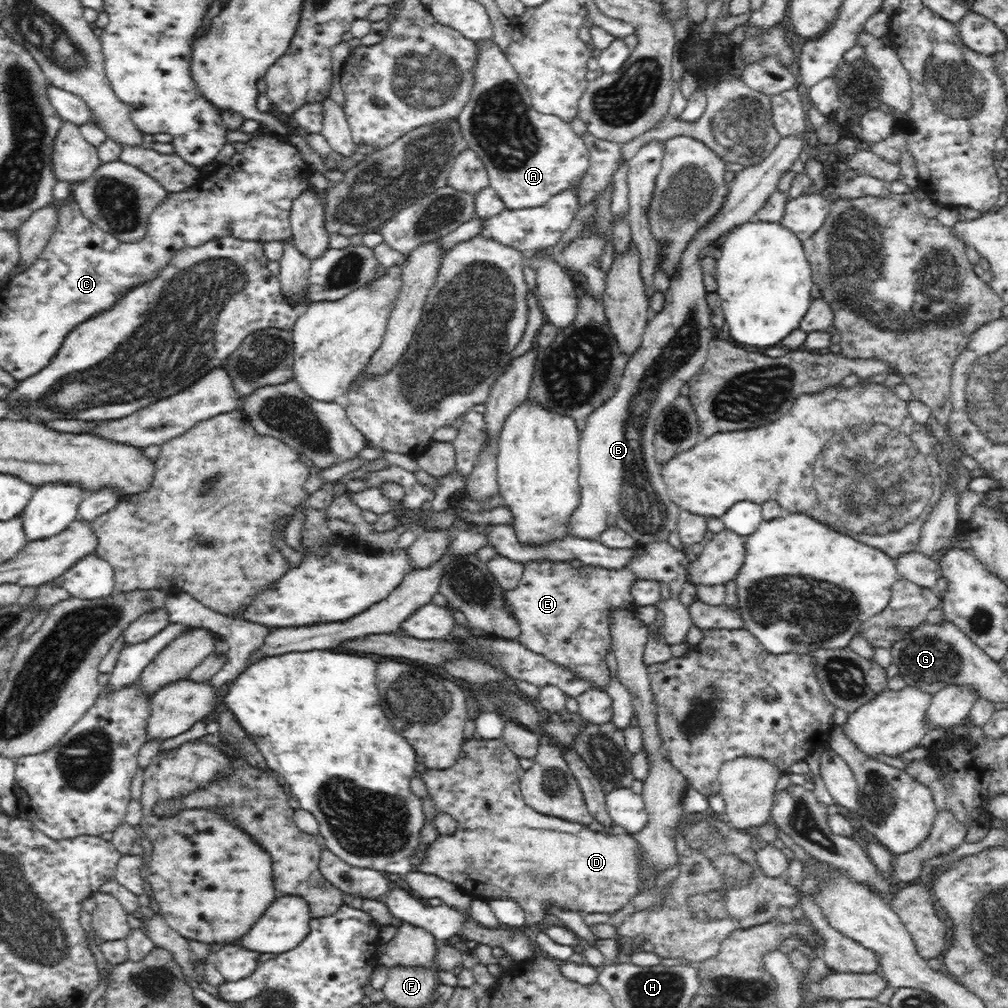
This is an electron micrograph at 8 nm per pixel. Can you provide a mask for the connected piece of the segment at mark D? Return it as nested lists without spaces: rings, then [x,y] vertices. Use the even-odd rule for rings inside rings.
[[[502,738],[498,739],[482,739],[482,740],[470,740],[463,744],[461,749],[461,756],[456,760],[454,766],[448,767],[444,770],[428,769],[422,773],[422,780],[426,782],[428,786],[428,794],[432,797],[432,800],[436,803],[436,808],[439,812],[444,814],[450,814],[450,816],[456,816],[456,822],[458,822],[458,830],[454,836],[440,836],[438,835],[433,841],[428,844],[430,848],[426,848],[426,856],[422,860],[422,864],[418,866],[420,871],[426,874],[433,874],[444,880],[450,880],[456,886],[460,886],[462,890],[466,890],[468,894],[474,894],[474,896],[480,896],[480,898],[486,898],[486,900],[496,900],[496,898],[504,898],[509,896],[513,898],[522,907],[525,913],[525,921],[528,924],[538,924],[544,920],[544,912],[546,908],[550,908],[551,904],[556,904],[564,910],[578,910],[578,912],[604,912],[612,914],[624,908],[627,904],[630,904],[630,900],[634,896],[648,892],[652,888],[655,888],[658,876],[662,870],[649,867],[646,869],[646,865],[642,863],[642,849],[639,847],[639,842],[625,832],[597,832],[589,829],[587,825],[583,825],[577,822],[568,821],[568,819],[561,819],[552,815],[545,815],[536,812],[532,807],[525,803],[525,800],[521,796],[520,782],[525,774],[525,770],[519,763],[519,758],[516,757],[508,748],[507,743]]]

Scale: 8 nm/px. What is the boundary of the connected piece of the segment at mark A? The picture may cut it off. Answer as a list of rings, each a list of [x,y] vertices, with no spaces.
[[[484,42],[479,46],[477,63],[475,64],[473,71],[475,75],[473,89],[471,90],[469,101],[459,114],[458,126],[460,127],[460,134],[462,134],[462,138],[464,141],[466,141],[468,148],[473,150],[478,155],[478,158],[480,158],[480,160],[484,163],[484,166],[487,168],[487,173],[489,174],[489,183],[491,184],[491,187],[498,193],[498,196],[500,196],[501,200],[504,201],[506,209],[530,209],[537,206],[542,206],[543,204],[546,204],[546,202],[548,202],[548,200],[550,200],[554,194],[558,194],[562,192],[562,190],[567,190],[570,188],[572,182],[575,182],[578,180],[578,178],[583,176],[589,167],[589,150],[584,142],[583,137],[574,133],[571,123],[564,122],[560,117],[545,115],[534,110],[533,104],[531,103],[531,96],[529,95],[526,85],[520,80],[516,69],[512,66],[512,64],[510,64],[508,57],[504,52],[502,52],[502,49],[500,49],[496,42]]]

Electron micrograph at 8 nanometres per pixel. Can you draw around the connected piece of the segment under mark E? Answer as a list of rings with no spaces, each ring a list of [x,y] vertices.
[[[532,560],[523,563],[523,575],[518,583],[516,588],[512,590],[507,590],[502,592],[504,595],[504,607],[508,609],[508,613],[512,613],[514,618],[518,619],[518,625],[520,625],[520,634],[516,636],[516,640],[522,646],[526,647],[528,650],[531,650],[533,653],[545,656],[548,660],[570,670],[572,675],[584,679],[584,681],[590,683],[592,688],[600,689],[605,691],[608,683],[610,682],[610,670],[606,665],[606,655],[613,651],[612,637],[611,637],[611,612],[614,609],[628,609],[634,617],[636,617],[636,609],[639,607],[633,602],[631,586],[633,582],[636,582],[639,578],[635,572],[632,572],[628,567],[621,568],[620,570],[608,570],[604,567],[590,566],[582,564],[580,567],[572,567],[572,564],[569,564],[568,561],[562,560]]]

